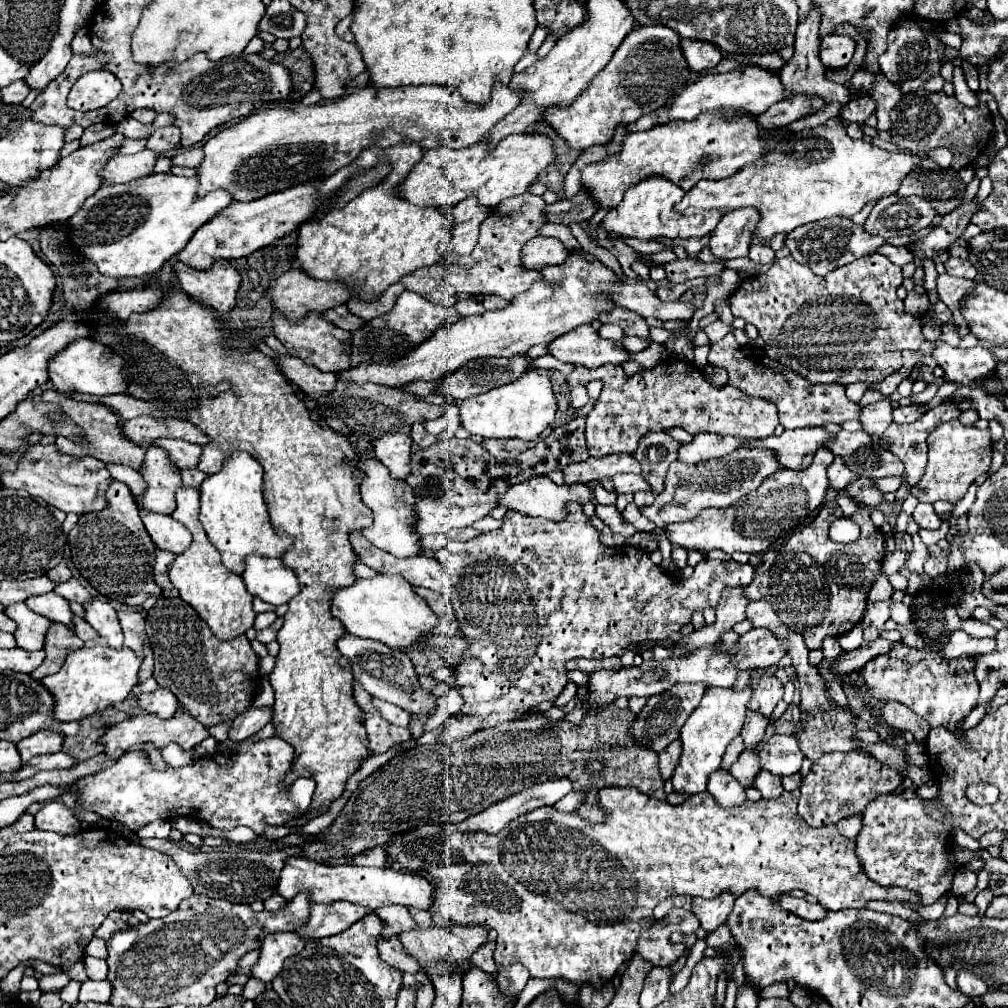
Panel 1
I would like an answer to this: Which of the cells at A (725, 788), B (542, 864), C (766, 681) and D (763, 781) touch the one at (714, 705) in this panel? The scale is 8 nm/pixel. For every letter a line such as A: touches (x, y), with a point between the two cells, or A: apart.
A: touches (708, 778)
B: touches (695, 795)
C: touches (750, 698)
D: apart

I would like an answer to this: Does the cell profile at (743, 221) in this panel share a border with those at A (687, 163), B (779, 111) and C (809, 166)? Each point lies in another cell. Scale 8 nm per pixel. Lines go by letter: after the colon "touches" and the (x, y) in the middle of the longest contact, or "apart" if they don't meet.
A: apart
B: apart
C: touches (745, 207)

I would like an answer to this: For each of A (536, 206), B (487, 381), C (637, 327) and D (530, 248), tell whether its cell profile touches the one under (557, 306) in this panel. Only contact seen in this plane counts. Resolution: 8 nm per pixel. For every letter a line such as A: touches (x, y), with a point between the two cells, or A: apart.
A: touches (528, 288)
B: touches (481, 357)
C: touches (606, 312)
D: touches (556, 264)

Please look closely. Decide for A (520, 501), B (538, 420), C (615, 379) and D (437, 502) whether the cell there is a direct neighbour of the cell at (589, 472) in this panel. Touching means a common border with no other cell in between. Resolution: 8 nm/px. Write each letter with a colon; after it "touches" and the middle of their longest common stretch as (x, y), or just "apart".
A: touches (576, 483)
B: apart
C: touches (610, 454)
D: touches (576, 462)

